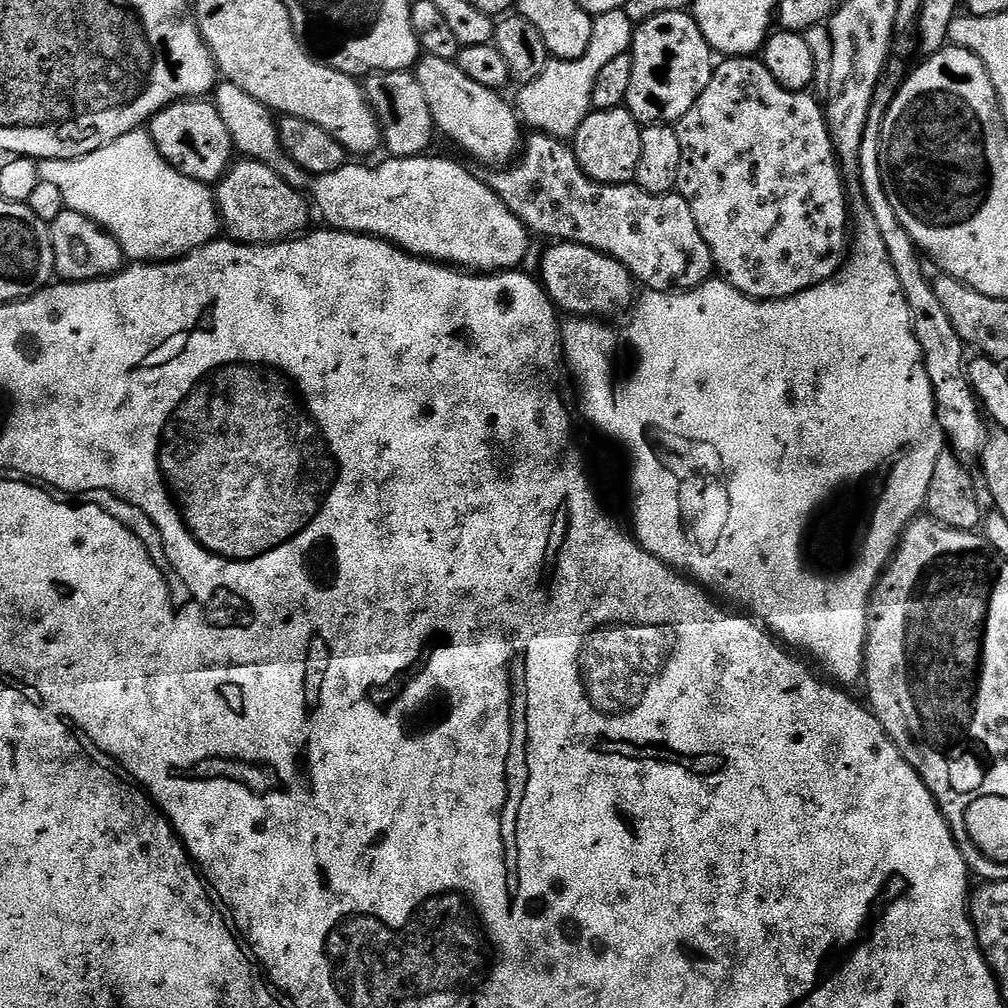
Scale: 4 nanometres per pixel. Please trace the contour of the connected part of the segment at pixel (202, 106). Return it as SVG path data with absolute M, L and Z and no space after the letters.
M189 98L166 105L157 116L148 121L146 131L167 164L186 178L201 180L203 184L212 186L224 177L233 163L234 149L230 134L215 103L207 99Z

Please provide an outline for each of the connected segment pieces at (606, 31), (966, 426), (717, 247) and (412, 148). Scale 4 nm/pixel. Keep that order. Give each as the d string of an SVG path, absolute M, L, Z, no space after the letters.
M627 11L611 12L595 17L592 21L592 37L586 54L577 60L549 59L546 70L538 74L530 83L519 89L514 107L523 123L529 129L545 132L547 136L557 136L559 140L571 141L578 126L593 111L592 95L598 70L613 58L625 55L632 47L634 21Z
M895 62L887 65L886 71L876 87L876 93L870 106L870 114L866 118L866 130L862 134L860 147L860 192L864 195L863 207L872 213L874 222L878 222L878 230L882 234L882 242L886 242L888 260L894 266L894 274L898 274L898 282L902 282L902 294L906 294L906 302L910 306L912 333L918 338L918 346L924 355L926 374L930 374L930 386L934 390L936 403L936 424L948 435L951 451L961 460L968 462L979 457L980 451L986 446L990 431L985 413L976 392L968 380L966 367L966 345L964 339L954 330L954 322L950 322L950 314L938 302L938 294L932 289L933 281L928 280L924 273L925 261L918 251L915 242L910 238L906 226L898 222L898 214L890 202L890 194L886 194L884 175L880 169L880 143L882 142L882 126L884 116L890 110L892 100L900 91L901 84L906 79L906 68Z
M724 58L715 65L710 86L702 90L698 102L694 102L691 110L678 121L675 130L678 134L678 143L682 145L682 162L678 162L678 182L675 191L686 202L686 206L690 206L690 214L694 214L698 230L702 238L706 238L706 246L710 246L715 271L723 279L735 286L743 296L749 296L751 300L785 300L788 296L831 280L839 273L850 252L848 192L844 189L846 177L840 167L840 157L836 154L836 147L832 144L825 109L815 95L807 91L791 92L790 89L784 89L759 59Z
M415 71L374 72L363 77L364 97L380 121L380 134L383 147L388 147L389 157L410 158L422 156L429 151L432 139L437 139L438 129L426 103L426 93L418 86Z

